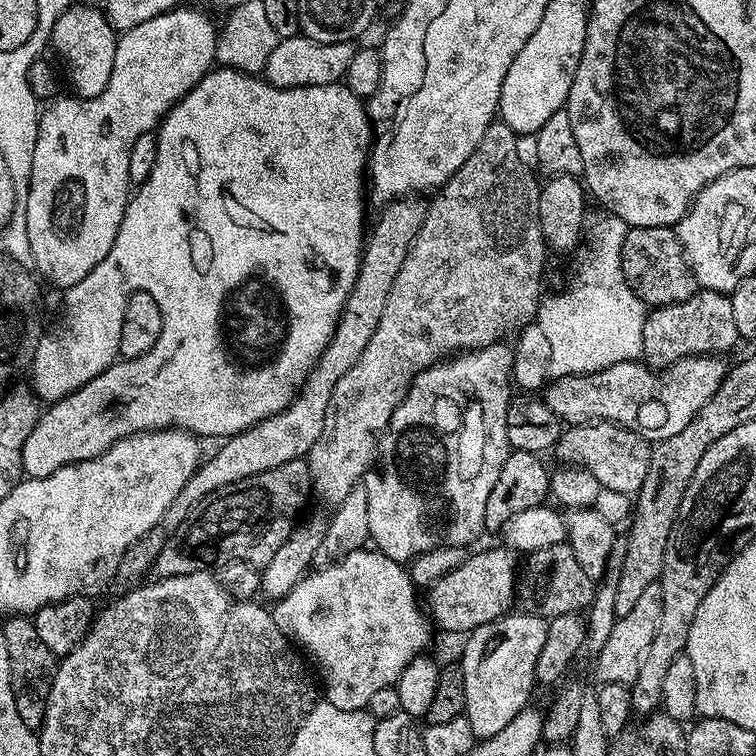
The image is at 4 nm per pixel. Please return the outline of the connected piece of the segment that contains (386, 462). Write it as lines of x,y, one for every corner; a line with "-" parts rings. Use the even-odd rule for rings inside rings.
497,342
490,346
486,346
485,348
478,348
471,352
462,352
453,355
451,358
441,360
439,364
433,364
432,367
422,370
413,378
412,385
408,387
407,394
404,395
402,402
394,410
394,414
390,418
387,432
380,437
380,443
378,445
378,468
380,464
380,473
376,473
376,470
369,471
368,475
365,476
362,481
362,487
366,490
368,501
370,502
370,540
374,545
375,551
380,552
384,556
389,556
392,560
411,562
416,556
421,555
426,551
434,550
436,547
468,546
470,545
469,543
471,540
474,539
479,532
482,532
482,529
484,528
484,515
486,514
486,498
490,498
490,490
494,490
494,482
498,482
498,470
502,470
502,462
506,462
506,458
510,451
508,439
506,438
506,410
514,395
514,381
512,379
512,348
509,347
509,345
506,345
507,343

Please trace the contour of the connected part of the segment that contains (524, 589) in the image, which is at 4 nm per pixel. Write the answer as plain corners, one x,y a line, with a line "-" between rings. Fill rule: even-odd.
567,544
546,546
527,557
528,565
522,568
522,583
518,588
518,604
525,613
551,618
562,614
583,613
592,605
597,581
582,570
574,550

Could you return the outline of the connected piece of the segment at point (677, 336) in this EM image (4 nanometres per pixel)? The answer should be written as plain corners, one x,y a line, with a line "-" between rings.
697,291
686,302
667,304
661,308
652,308
645,315
642,326
642,360
653,370
666,370
674,362
684,360
688,356
707,356
709,354
727,353
727,348
732,348
741,339
738,326
734,326
734,310
732,309
731,295
723,292

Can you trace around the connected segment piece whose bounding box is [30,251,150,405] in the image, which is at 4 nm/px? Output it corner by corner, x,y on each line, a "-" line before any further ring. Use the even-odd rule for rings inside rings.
115,251
106,254
82,282
70,286
63,293
64,317
45,331
34,350
30,385
37,399
45,405
56,404
115,364
120,356
126,302
149,290
149,284
130,282
130,274
118,263

